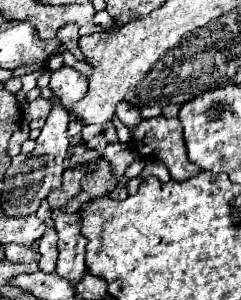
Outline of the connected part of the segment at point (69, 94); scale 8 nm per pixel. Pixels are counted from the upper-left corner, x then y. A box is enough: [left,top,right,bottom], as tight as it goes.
[50,66,88,108]

